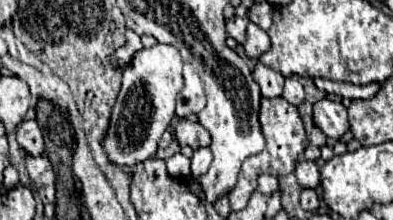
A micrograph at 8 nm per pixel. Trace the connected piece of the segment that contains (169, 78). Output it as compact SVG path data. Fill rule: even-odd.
M156 43L154 47L144 47L134 53L130 65L124 69L122 89L110 119L110 131L106 143L102 143L114 163L132 167L156 155L158 141L174 117L176 95L182 89L182 65L182 57L172 45Z

